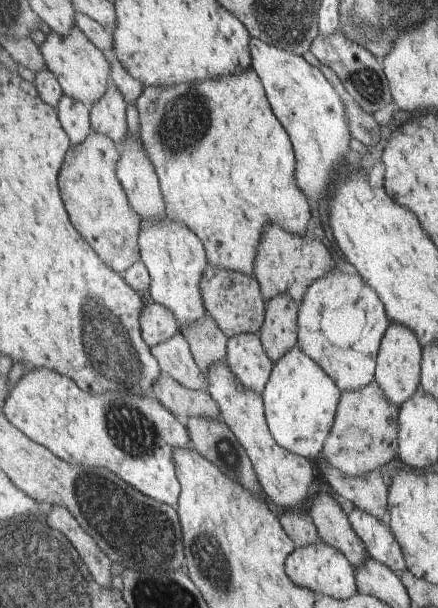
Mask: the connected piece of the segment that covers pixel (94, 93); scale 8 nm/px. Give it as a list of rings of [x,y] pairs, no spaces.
[[[77,26],[73,27],[67,36],[51,30],[40,44],[40,51],[46,60],[46,66],[55,73],[61,83],[64,94],[84,102],[89,107],[93,106],[113,83],[109,54],[91,42]]]

